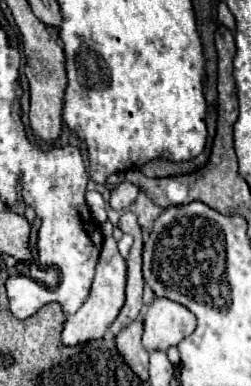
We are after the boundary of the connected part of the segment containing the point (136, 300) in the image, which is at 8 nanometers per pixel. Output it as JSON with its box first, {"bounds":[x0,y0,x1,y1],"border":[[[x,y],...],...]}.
{"bounds":[110,237,144,333],"border":[[[134,237],[134,245],[132,245],[130,255],[126,259],[126,263],[128,263],[126,303],[124,303],[120,315],[116,317],[116,321],[110,327],[114,333],[118,333],[122,327],[130,325],[138,317],[138,313],[142,309],[142,289],[144,289],[144,279],[142,279],[142,247],[144,247],[142,237]]]}

